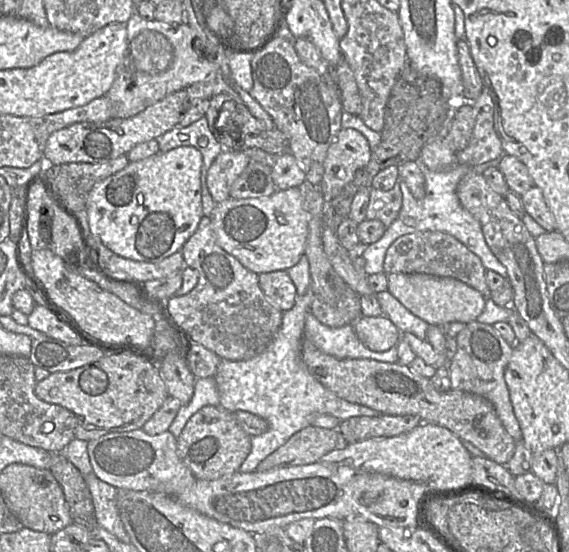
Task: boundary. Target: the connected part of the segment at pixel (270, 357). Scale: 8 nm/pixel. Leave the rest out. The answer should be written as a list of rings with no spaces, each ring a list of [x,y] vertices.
[[[312,289],[304,295],[297,295],[294,306],[283,312],[281,327],[263,352],[247,360],[221,359],[217,367],[214,378],[220,405],[232,413],[246,411],[255,414],[265,419],[269,426],[265,433],[251,438],[251,452],[239,469],[242,473],[256,471],[258,465],[285,444],[292,435],[312,426],[312,421],[318,415],[327,414],[343,421],[351,417],[373,417],[382,414],[340,398],[317,381],[304,364],[304,323],[313,298]]]

